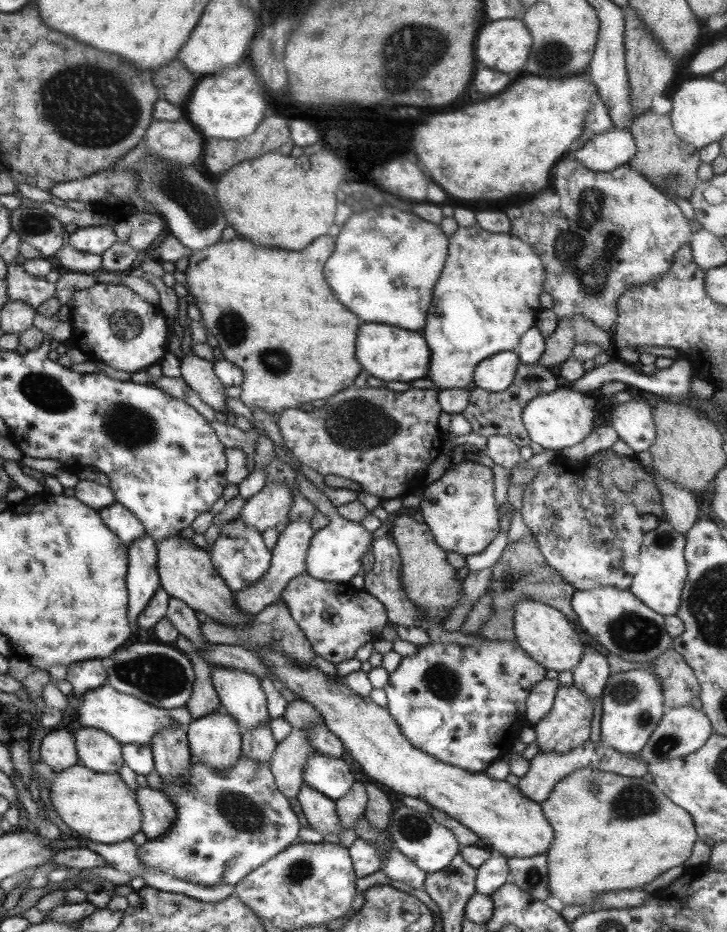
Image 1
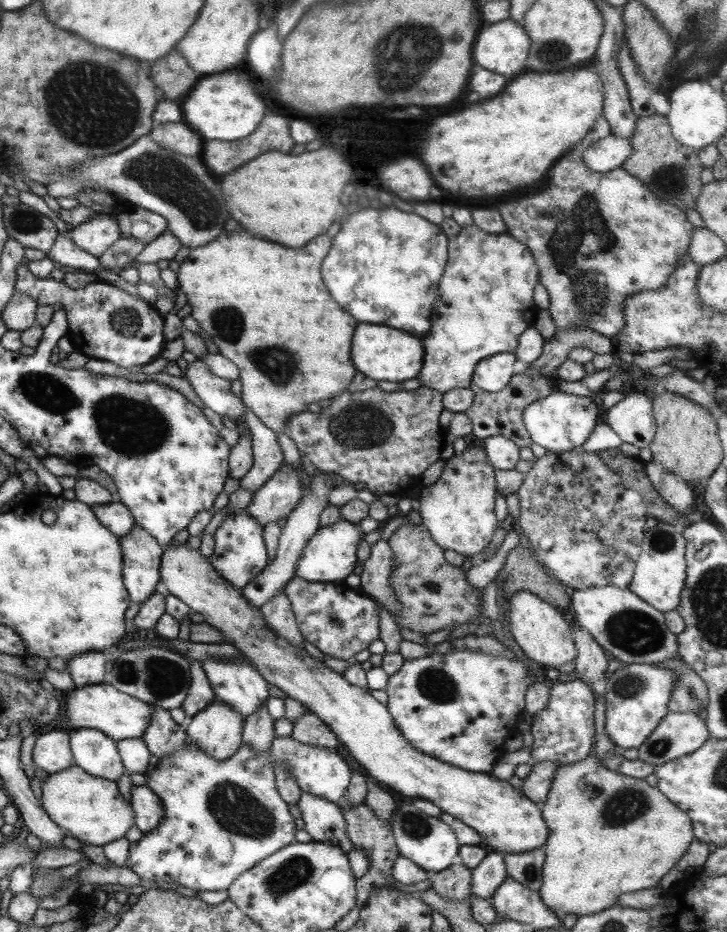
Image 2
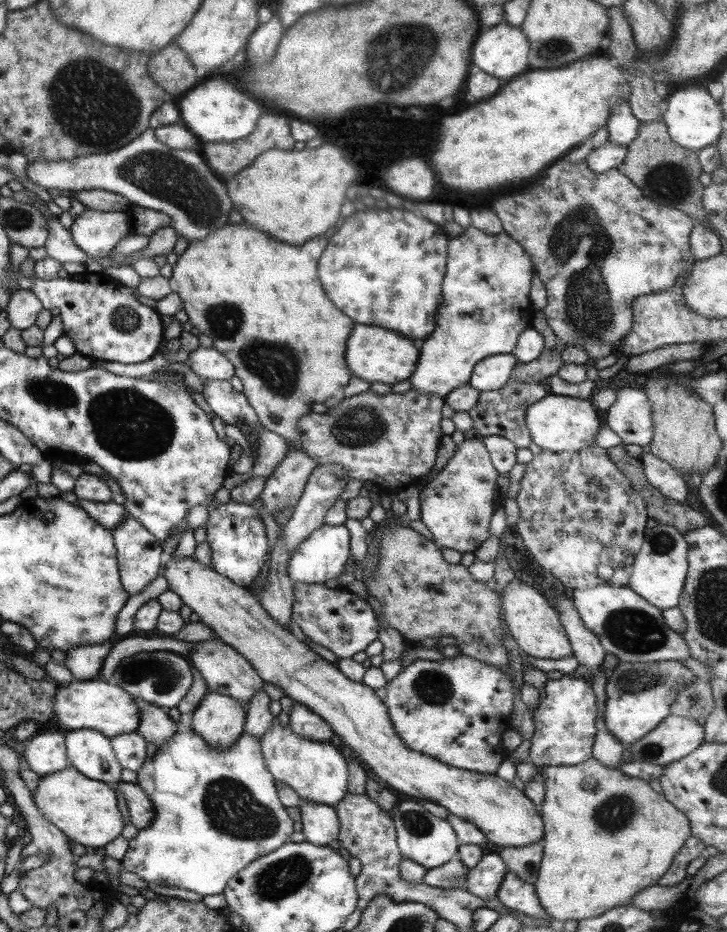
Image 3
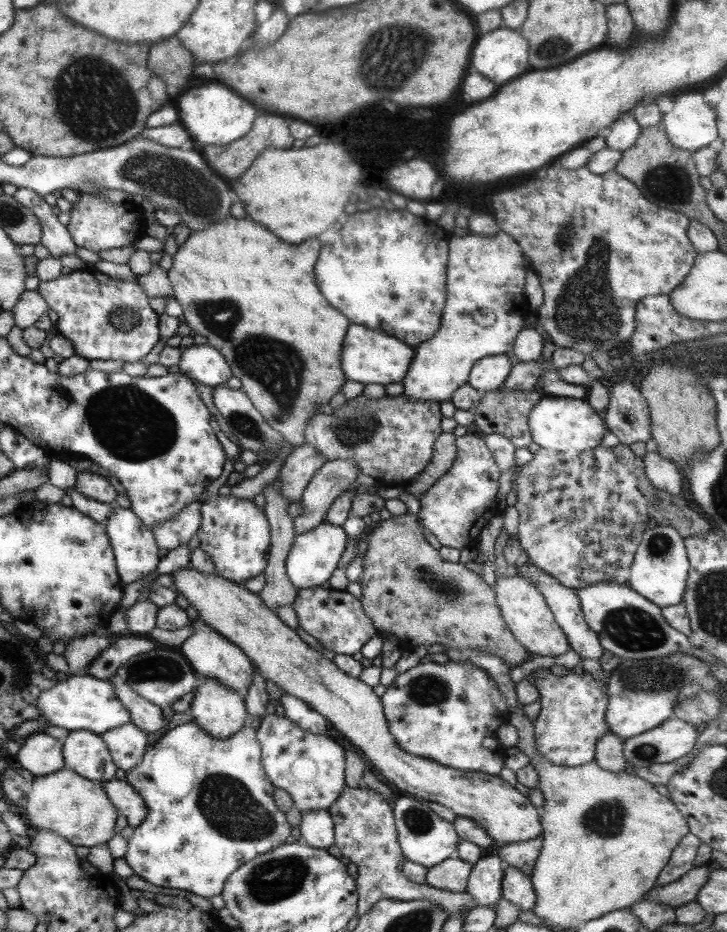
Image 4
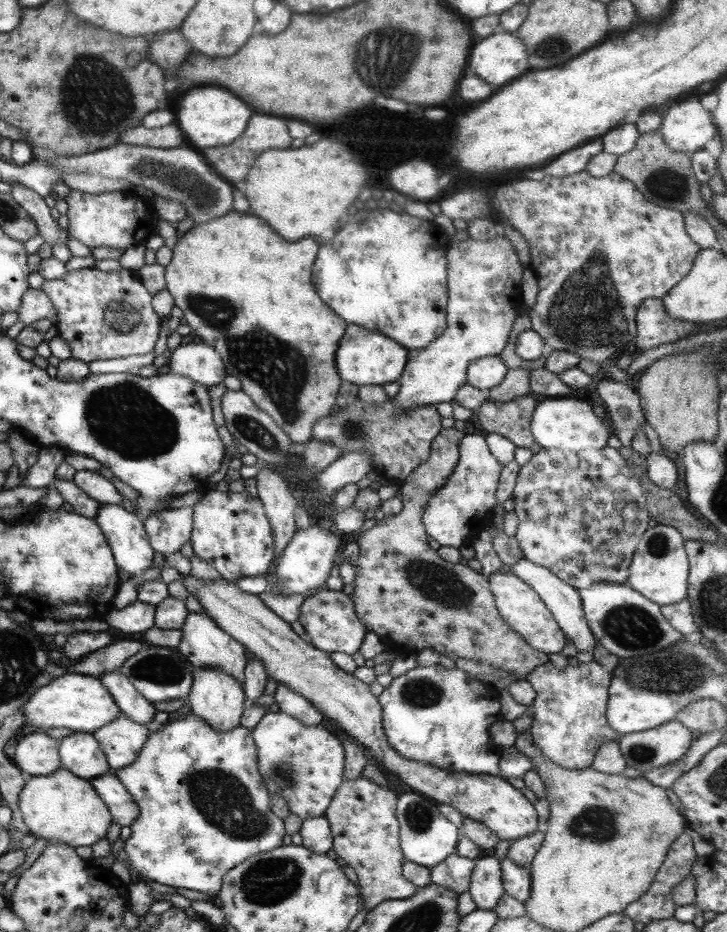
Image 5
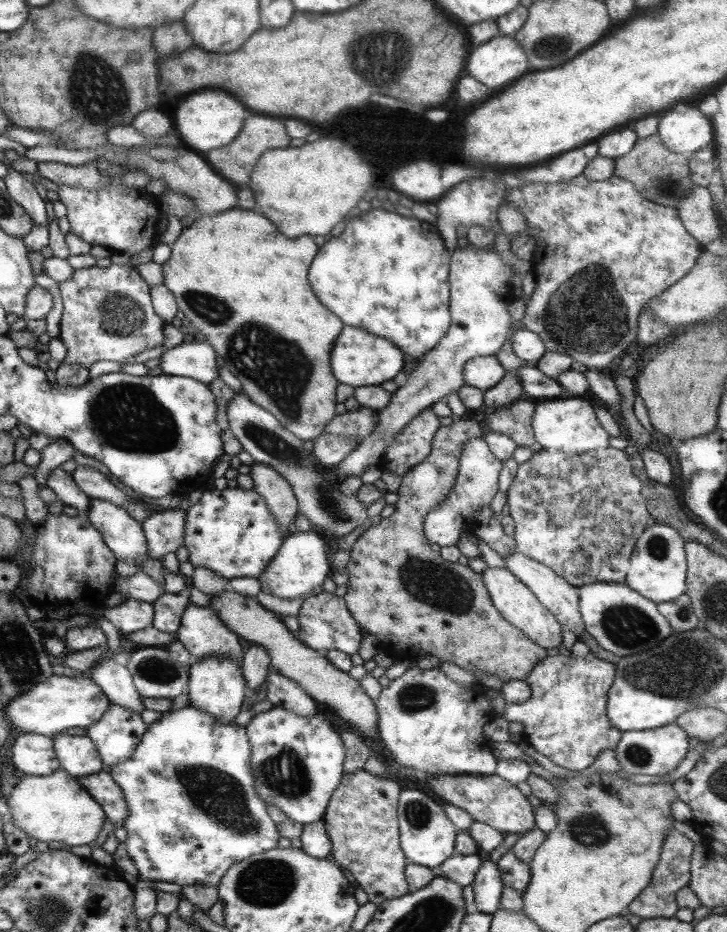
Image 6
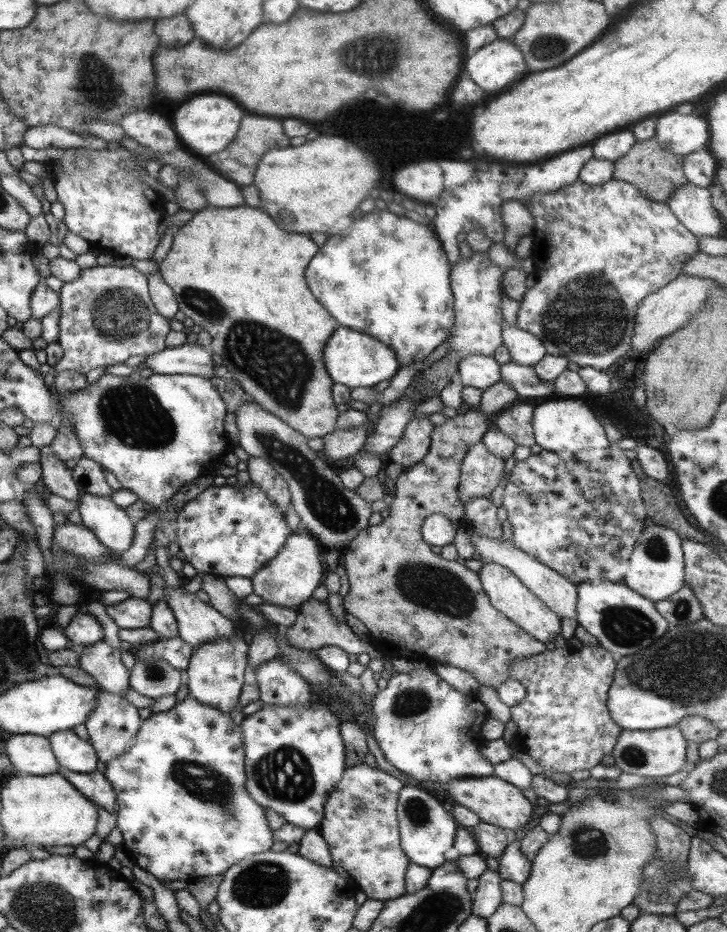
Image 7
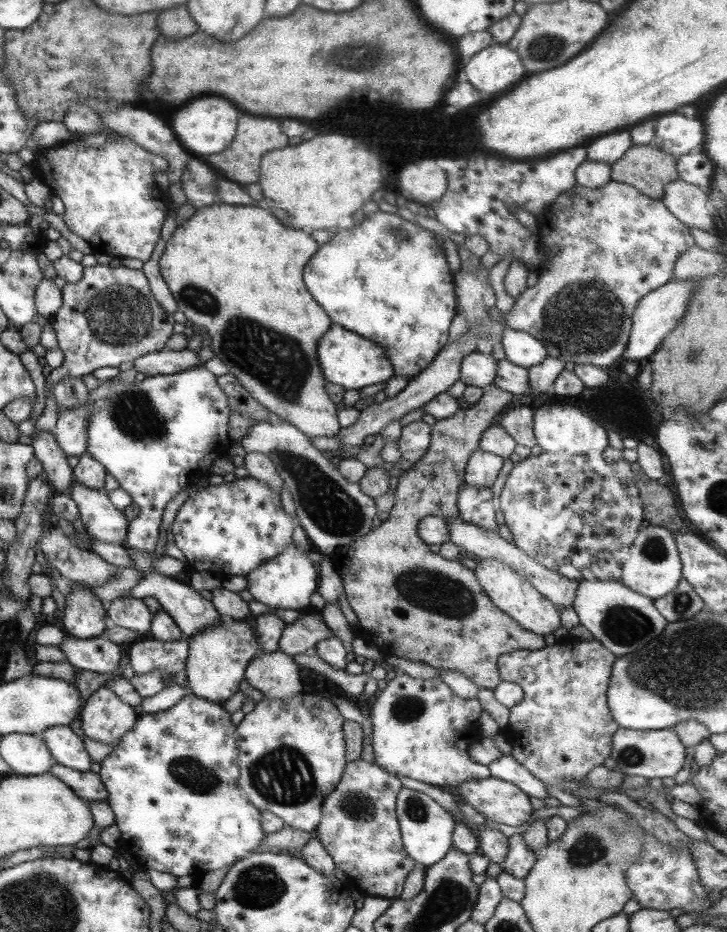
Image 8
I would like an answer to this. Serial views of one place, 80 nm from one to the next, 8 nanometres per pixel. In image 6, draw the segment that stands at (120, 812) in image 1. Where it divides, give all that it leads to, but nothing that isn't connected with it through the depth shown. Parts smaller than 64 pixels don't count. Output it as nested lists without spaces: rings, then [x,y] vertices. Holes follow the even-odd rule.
[[[62,770],[48,776],[19,774],[13,790],[2,799],[11,814],[11,824],[23,830],[27,838],[35,838],[39,842],[63,842],[70,847],[88,845],[93,842],[106,817],[87,790]]]

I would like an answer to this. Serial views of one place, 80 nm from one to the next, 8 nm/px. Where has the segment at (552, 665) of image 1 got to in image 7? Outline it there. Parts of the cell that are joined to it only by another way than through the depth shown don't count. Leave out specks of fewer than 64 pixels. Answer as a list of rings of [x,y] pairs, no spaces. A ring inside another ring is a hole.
[[[483,562],[476,573],[491,606],[511,622],[520,626],[537,642],[543,644],[553,642],[555,636],[560,634],[560,618],[548,606],[545,606],[508,568]]]

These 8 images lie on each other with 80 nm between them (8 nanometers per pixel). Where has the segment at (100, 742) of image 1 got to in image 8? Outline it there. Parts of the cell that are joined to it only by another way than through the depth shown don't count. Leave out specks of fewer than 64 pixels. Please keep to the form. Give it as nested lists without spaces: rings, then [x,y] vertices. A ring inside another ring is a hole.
[[[51,726],[42,732],[41,739],[50,752],[51,760],[57,764],[83,772],[92,763],[82,740],[68,726]]]

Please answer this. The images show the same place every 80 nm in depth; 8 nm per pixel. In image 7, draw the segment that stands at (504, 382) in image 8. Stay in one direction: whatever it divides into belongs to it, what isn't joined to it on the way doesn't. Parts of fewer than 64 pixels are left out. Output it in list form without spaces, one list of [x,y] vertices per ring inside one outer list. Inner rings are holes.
[[[509,361],[500,365],[500,380],[506,382],[511,390],[523,398],[555,398],[551,383],[540,380],[531,366]]]

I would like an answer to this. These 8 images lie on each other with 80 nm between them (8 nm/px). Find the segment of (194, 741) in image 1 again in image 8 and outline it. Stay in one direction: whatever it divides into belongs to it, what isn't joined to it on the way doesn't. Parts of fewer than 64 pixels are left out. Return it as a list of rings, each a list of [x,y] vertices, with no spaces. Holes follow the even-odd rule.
[[[221,616],[214,624],[197,631],[187,642],[185,676],[190,693],[197,698],[223,706],[225,700],[238,690],[247,664],[258,656],[256,634],[247,623],[230,616]]]

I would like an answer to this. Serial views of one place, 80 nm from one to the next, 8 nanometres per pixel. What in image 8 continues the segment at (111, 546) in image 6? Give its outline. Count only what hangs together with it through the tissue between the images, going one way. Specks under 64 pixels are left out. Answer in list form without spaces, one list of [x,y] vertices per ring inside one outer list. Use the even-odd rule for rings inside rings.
[[[73,478],[67,493],[76,502],[78,519],[89,536],[123,546],[128,521],[111,505],[104,489],[87,488]]]

